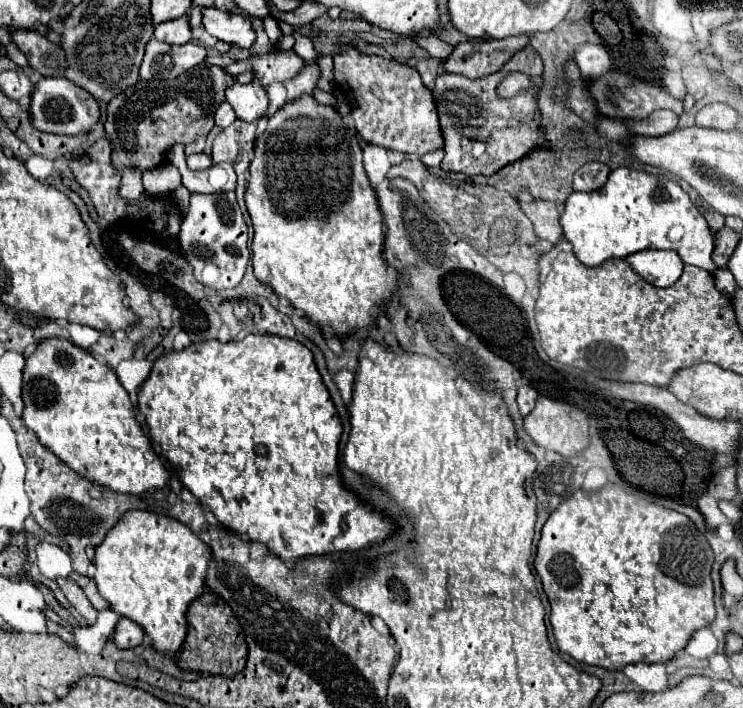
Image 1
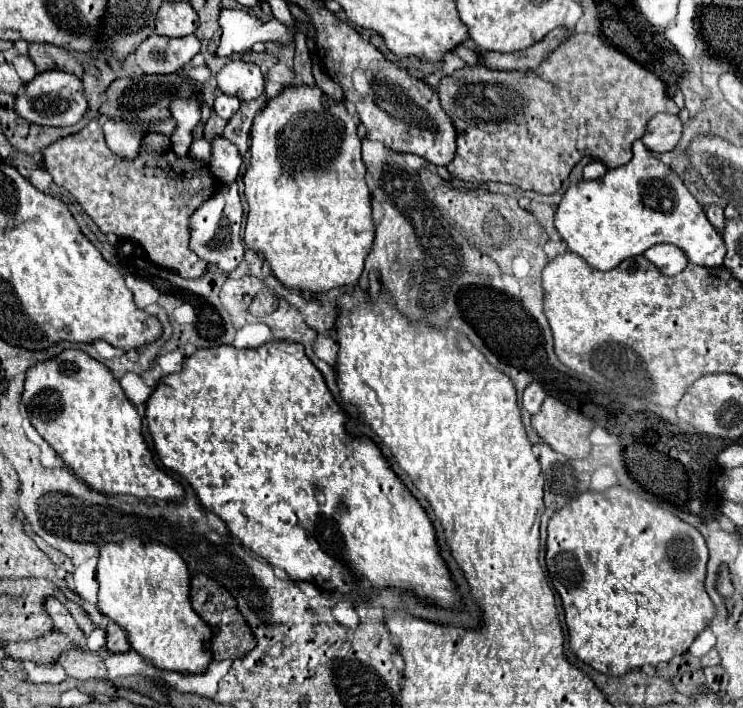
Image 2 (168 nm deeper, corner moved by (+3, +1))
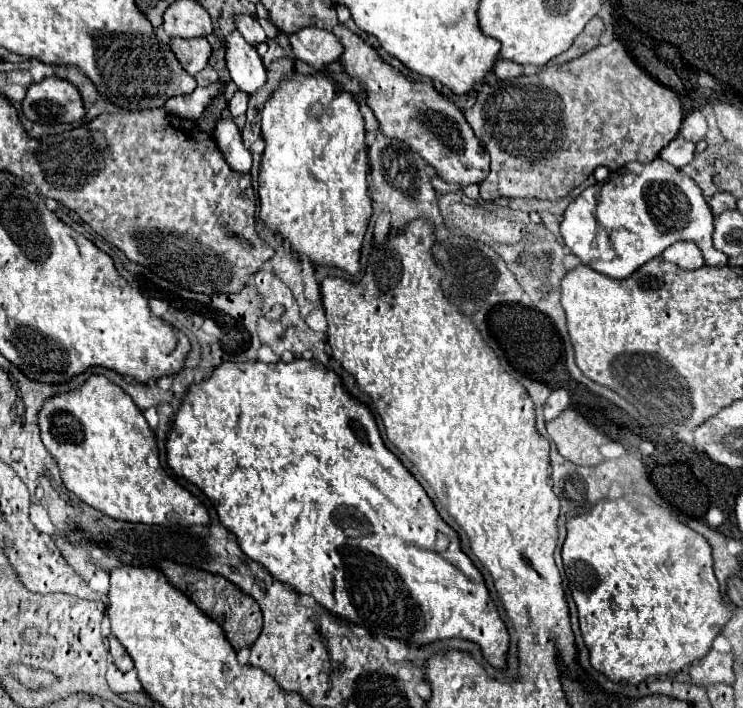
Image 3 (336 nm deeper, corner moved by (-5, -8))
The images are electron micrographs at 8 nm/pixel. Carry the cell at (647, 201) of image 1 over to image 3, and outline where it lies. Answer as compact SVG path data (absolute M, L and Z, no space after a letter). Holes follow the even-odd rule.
M659 157L647 165L637 161L623 165L603 185L587 187L565 209L561 223L561 237L569 251L595 271L613 279L631 275L675 241L695 241L701 245L707 265L727 265L727 255L713 247L711 233L713 215L697 183Z

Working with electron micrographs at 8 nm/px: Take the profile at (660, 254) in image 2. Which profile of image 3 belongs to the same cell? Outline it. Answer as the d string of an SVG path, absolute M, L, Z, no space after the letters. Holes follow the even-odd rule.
M679 241L679 243L673 243L671 247L667 247L661 255L665 261L671 261L683 269L699 269L705 259L703 259L703 253L701 249L697 247L697 243L693 241Z

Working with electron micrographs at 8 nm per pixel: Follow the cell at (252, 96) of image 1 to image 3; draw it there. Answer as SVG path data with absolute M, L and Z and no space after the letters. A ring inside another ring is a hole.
M235 29L225 35L225 63L231 73L231 79L245 93L257 91L265 83L265 67L257 49L243 39Z

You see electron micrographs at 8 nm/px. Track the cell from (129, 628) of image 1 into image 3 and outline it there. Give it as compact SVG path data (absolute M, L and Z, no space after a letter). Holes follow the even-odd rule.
M109 635L109 653L111 653L113 663L119 671L131 671L133 669L133 661L131 661L129 653L121 647L117 637L113 637L113 635Z

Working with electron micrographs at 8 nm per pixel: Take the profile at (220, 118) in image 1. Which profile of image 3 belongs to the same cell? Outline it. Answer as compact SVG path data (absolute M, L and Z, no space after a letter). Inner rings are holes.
M237 91L233 95L233 99L229 101L229 111L231 111L233 117L243 115L247 111L247 99L249 99L249 95L247 93L241 93L241 91Z

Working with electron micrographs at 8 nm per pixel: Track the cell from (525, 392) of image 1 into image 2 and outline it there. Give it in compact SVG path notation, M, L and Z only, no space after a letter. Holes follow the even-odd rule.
M533 382L525 388L523 392L523 408L529 412L529 414L535 414L539 408L541 408L541 402L545 398L545 390L539 382Z

